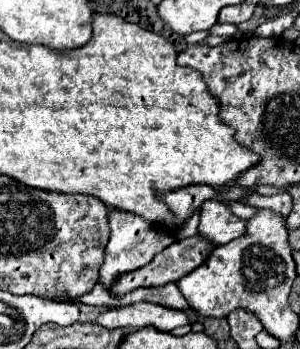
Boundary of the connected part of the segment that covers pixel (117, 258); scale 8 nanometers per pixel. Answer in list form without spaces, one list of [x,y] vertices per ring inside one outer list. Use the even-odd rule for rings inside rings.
[[[110,210],[108,212],[108,220],[110,220],[110,240],[106,246],[106,256],[104,256],[104,264],[100,266],[100,284],[108,290],[108,286],[112,286],[112,282],[116,282],[118,276],[138,270],[146,264],[152,262],[152,258],[162,252],[164,248],[168,248],[176,238],[170,236],[164,230],[156,230],[150,222],[146,222],[144,218],[130,214],[130,212],[120,212],[120,210]]]

